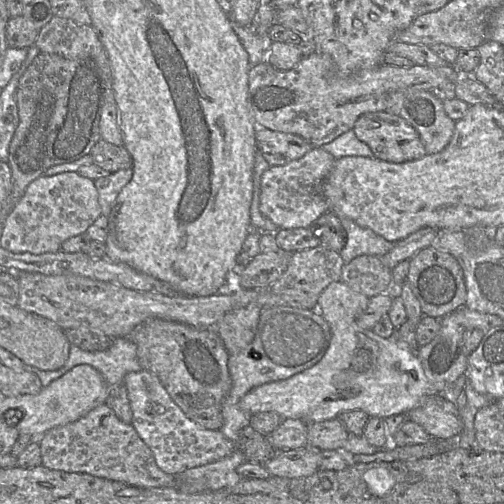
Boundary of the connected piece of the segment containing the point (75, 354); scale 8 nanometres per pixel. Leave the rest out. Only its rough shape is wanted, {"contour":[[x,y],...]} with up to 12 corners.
{"contour":[[113,338],[108,349],[84,351],[71,344],[60,369],[26,369],[46,387],[80,364],[95,368],[110,387],[143,370],[136,345]]}

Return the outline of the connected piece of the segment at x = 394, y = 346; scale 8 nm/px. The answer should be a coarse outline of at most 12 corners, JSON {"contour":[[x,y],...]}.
{"contour":[[341,280],[317,311],[322,359],[240,400],[306,423],[386,419],[438,394],[417,353],[358,326]]}

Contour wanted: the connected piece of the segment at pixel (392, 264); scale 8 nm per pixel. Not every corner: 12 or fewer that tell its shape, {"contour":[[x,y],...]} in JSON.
{"contour":[[425,227],[380,257],[393,270],[431,247],[438,230]]}

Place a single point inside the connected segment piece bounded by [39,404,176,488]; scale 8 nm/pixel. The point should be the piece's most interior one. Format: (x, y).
(99, 444)

